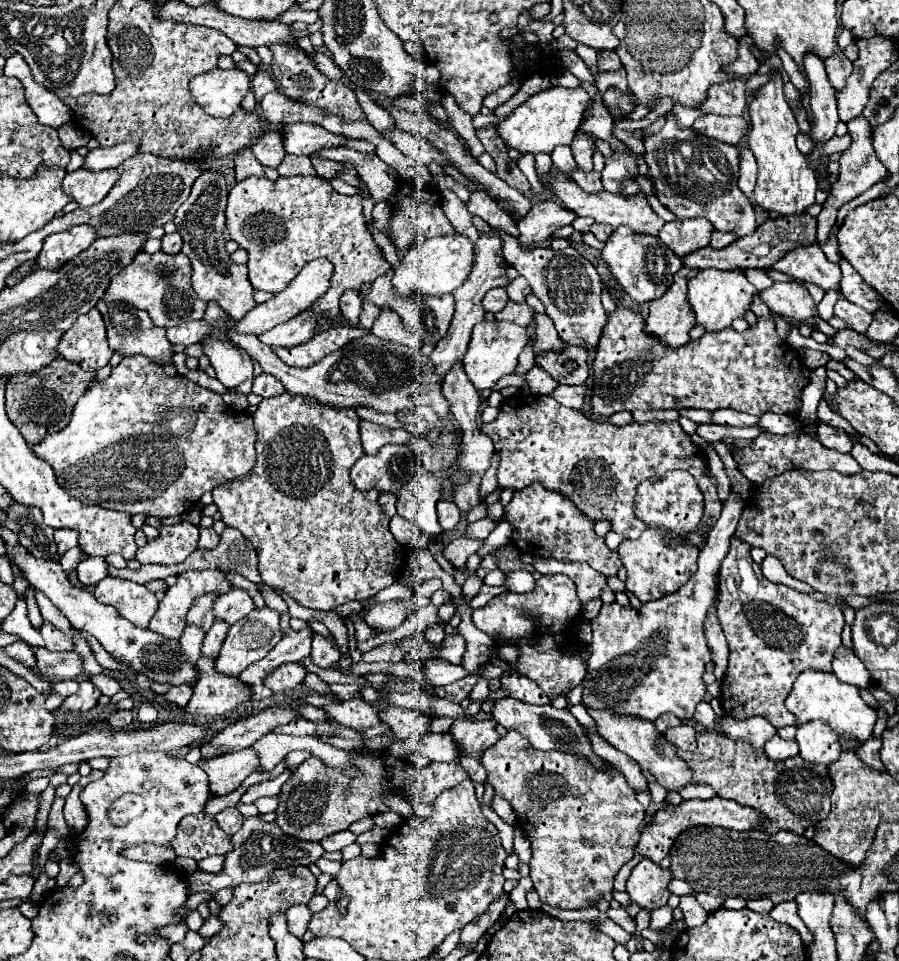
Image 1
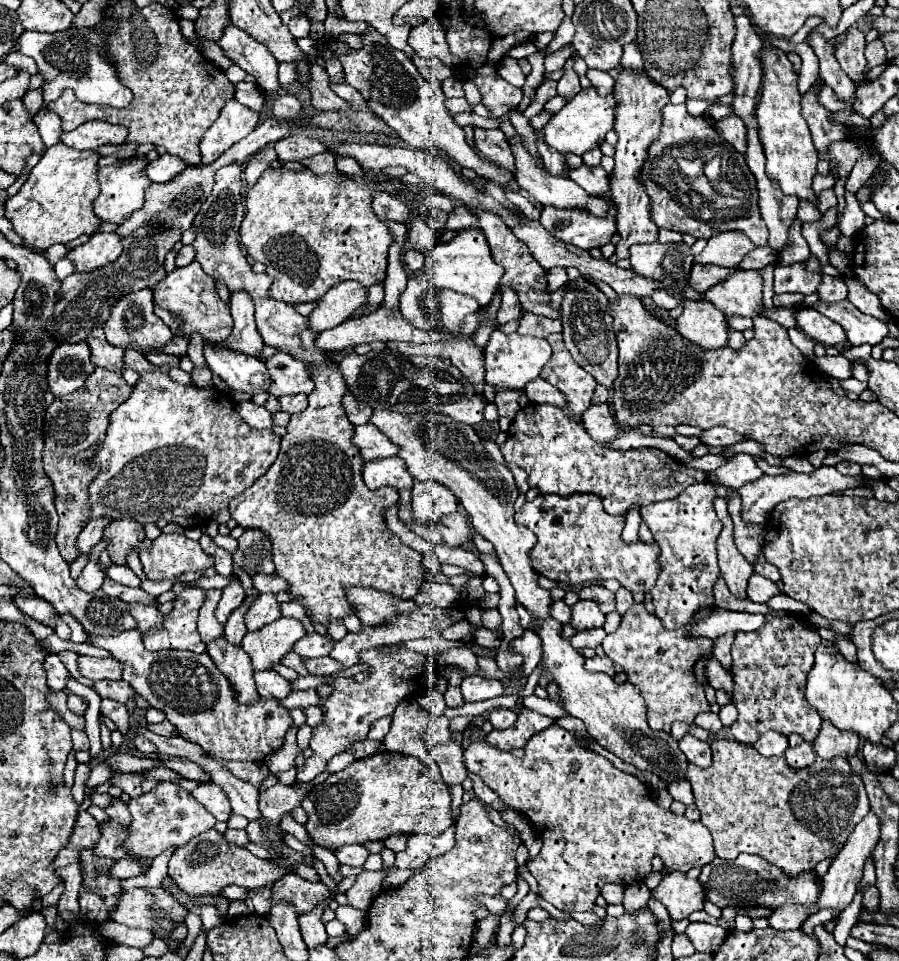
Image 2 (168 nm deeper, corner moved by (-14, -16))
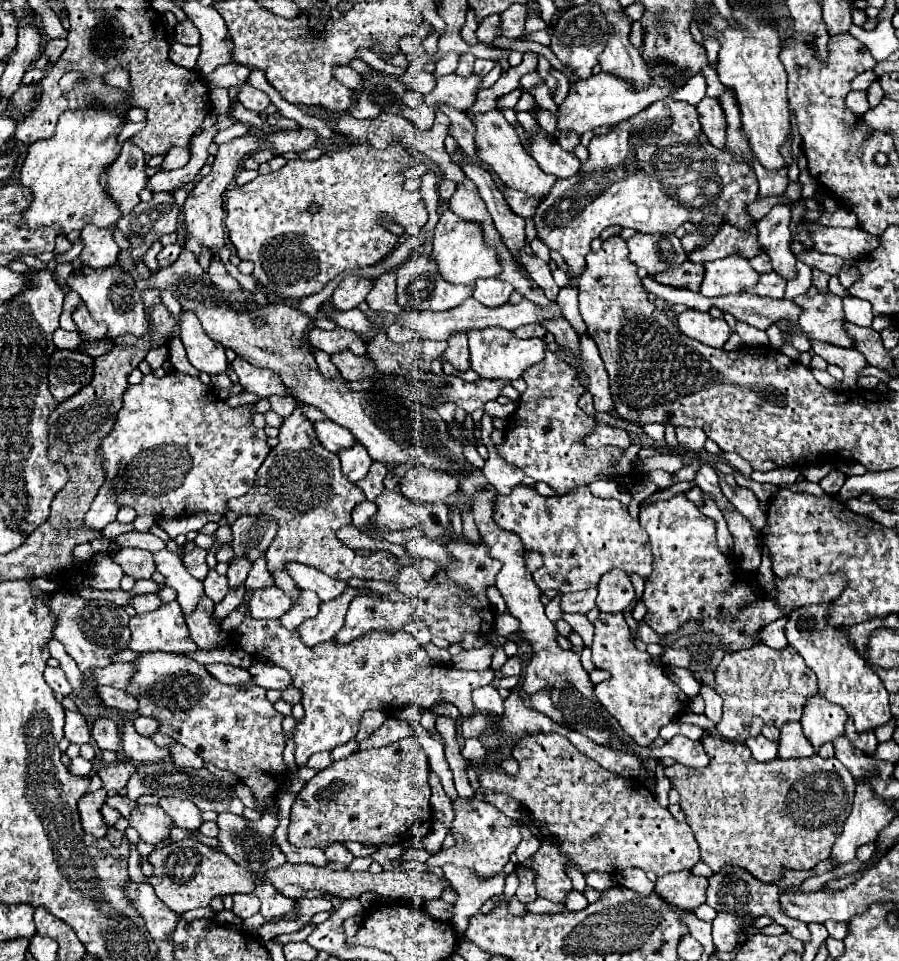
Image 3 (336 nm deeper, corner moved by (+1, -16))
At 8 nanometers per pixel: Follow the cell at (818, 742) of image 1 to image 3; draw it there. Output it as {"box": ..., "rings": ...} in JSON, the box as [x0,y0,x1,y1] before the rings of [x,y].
{"box":[801,696,847,750],"rings":[[[813,696],[805,704],[805,712],[801,718],[805,738],[813,744],[815,750],[819,750],[825,742],[833,742],[837,736],[841,736],[845,722],[847,716],[843,708],[829,704],[821,696]]]}

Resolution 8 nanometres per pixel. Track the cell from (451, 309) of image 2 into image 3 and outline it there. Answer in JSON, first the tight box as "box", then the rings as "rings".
{"box":[395,254,473,310],"rings":[[[413,254],[403,266],[399,266],[395,270],[395,274],[397,274],[397,302],[399,302],[399,306],[403,306],[407,310],[417,310],[417,308],[449,310],[449,308],[463,304],[473,294],[473,286],[453,286],[453,284],[447,284],[445,280],[441,280],[431,256]]]}

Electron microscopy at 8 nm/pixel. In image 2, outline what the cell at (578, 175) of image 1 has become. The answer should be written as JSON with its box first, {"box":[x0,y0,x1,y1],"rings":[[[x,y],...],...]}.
{"box":[568,164,608,194],"rings":[[[582,164],[578,168],[570,168],[568,170],[568,176],[578,186],[582,186],[588,194],[596,194],[596,192],[604,194],[608,190],[608,174],[606,174],[606,170],[602,166],[590,168],[590,166]]]}

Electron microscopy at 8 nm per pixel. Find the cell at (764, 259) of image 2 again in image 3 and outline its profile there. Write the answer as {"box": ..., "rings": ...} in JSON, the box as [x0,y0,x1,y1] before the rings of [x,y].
{"box":[749,252,771,274],"rings":[[[763,252],[763,254],[757,254],[749,260],[749,264],[759,272],[759,274],[765,274],[765,272],[771,272],[771,262],[769,262],[769,256]]]}

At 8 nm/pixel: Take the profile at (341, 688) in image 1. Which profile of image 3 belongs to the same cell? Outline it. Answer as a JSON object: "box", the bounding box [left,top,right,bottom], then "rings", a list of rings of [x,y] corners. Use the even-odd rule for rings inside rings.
{"box":[233,614,495,768],"rings":[[[247,614],[233,638],[247,654],[271,660],[285,668],[293,676],[293,686],[301,691],[305,716],[293,732],[295,760],[299,768],[303,768],[313,754],[333,750],[353,740],[363,712],[373,708],[395,710],[407,704],[429,708],[439,700],[447,700],[453,702],[463,716],[471,716],[475,712],[471,692],[479,686],[487,686],[495,678],[491,670],[469,672],[437,664],[407,630],[393,634],[371,632],[351,644],[337,644],[331,640],[307,648],[299,634],[283,628],[279,620],[253,620]],[[297,654],[301,656],[297,658]],[[301,732],[305,736],[301,736]]]}

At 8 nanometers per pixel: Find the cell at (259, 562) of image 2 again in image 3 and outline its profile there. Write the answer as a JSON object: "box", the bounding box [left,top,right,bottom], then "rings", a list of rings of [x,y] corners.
{"box":[231,516,277,562],"rings":[[[239,516],[235,524],[231,524],[231,548],[233,558],[245,556],[255,562],[265,554],[271,540],[275,538],[277,522],[271,516]]]}

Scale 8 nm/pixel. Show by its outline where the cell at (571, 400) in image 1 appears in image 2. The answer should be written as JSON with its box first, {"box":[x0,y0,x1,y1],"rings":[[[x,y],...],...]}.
{"box":[582,404,624,444],"rings":[[[592,404],[592,408],[588,408],[588,412],[584,412],[582,422],[584,422],[588,436],[592,440],[596,440],[598,444],[612,442],[624,432],[624,428],[618,426],[616,418],[612,416],[608,404],[598,404],[598,406]]]}

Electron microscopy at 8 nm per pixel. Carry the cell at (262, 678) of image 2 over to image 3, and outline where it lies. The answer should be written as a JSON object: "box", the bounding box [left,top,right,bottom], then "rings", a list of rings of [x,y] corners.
{"box":[207,664,253,684],"rings":[[[209,664],[207,670],[221,680],[223,684],[247,684],[253,680],[253,676],[249,674],[249,670],[245,668],[237,668],[237,666],[229,666],[229,664]]]}

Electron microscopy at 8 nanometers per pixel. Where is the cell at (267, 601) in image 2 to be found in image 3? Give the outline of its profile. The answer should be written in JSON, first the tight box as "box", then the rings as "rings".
{"box":[249,586,293,618],"rings":[[[271,586],[253,592],[253,598],[249,602],[249,612],[253,618],[279,618],[291,606],[293,606],[291,598],[277,586]]]}

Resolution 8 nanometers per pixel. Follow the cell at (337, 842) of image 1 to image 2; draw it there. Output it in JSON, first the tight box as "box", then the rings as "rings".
{"box":[336,846,368,866],"rings":[[[344,846],[344,848],[338,848],[336,852],[336,858],[340,864],[348,864],[348,866],[362,866],[368,858],[368,850],[364,846]]]}

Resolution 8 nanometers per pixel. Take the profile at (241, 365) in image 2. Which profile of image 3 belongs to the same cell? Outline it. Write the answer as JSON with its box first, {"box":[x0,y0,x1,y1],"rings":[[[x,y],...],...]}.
{"box":[181,312,229,376],"rings":[[[183,312],[181,316],[181,342],[187,348],[189,362],[199,372],[205,372],[209,376],[227,374],[229,362],[225,348],[203,332],[199,318],[193,312]]]}

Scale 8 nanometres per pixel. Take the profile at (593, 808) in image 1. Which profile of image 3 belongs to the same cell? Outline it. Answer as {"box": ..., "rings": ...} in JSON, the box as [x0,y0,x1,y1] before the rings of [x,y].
{"box":[479,732,701,904],"rings":[[[547,732],[525,736],[517,740],[513,754],[517,754],[519,764],[517,776],[511,776],[505,770],[483,768],[479,772],[479,784],[487,792],[501,792],[515,798],[539,822],[541,828],[549,830],[551,840],[541,840],[539,850],[527,862],[519,864],[535,872],[537,896],[565,904],[567,894],[571,892],[571,878],[567,876],[569,866],[581,870],[583,876],[589,872],[605,872],[609,876],[617,876],[625,868],[641,868],[643,872],[655,872],[661,876],[667,872],[691,870],[701,860],[699,844],[685,820],[677,822],[639,780],[607,772],[595,760],[583,756],[565,736]]]}

